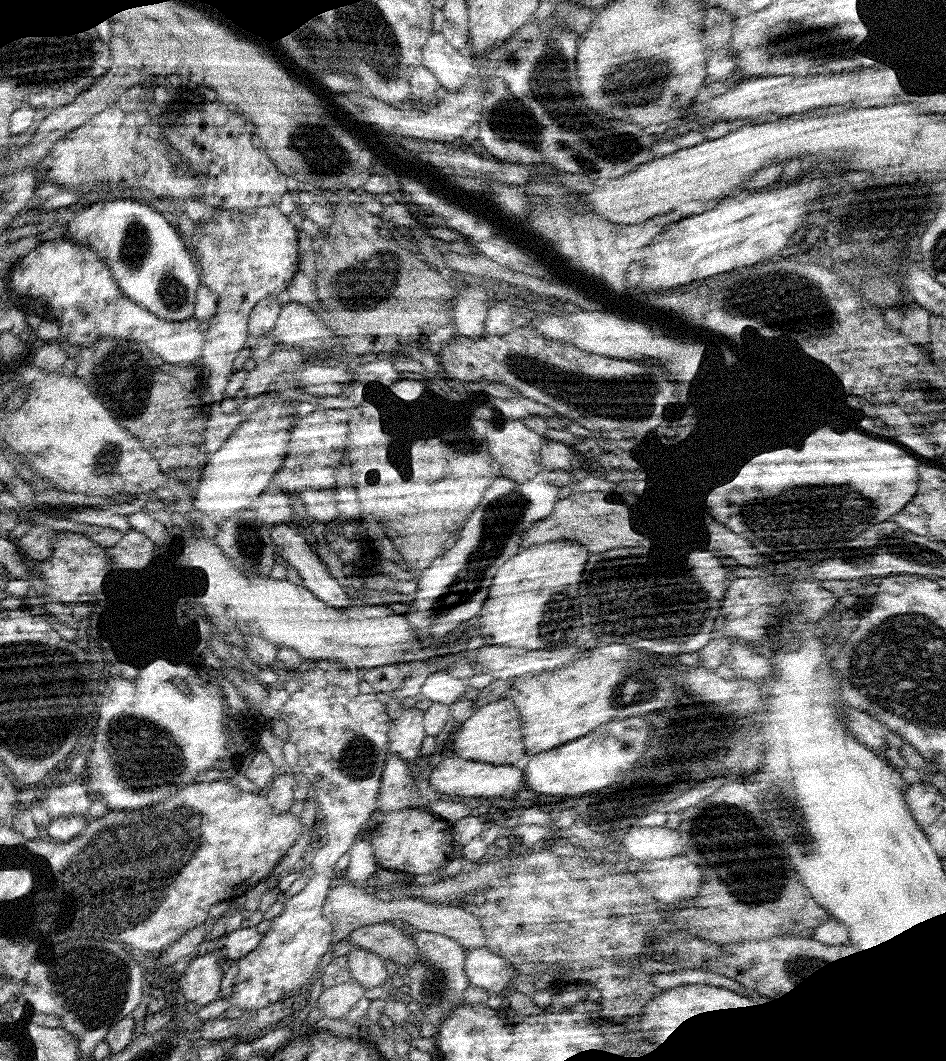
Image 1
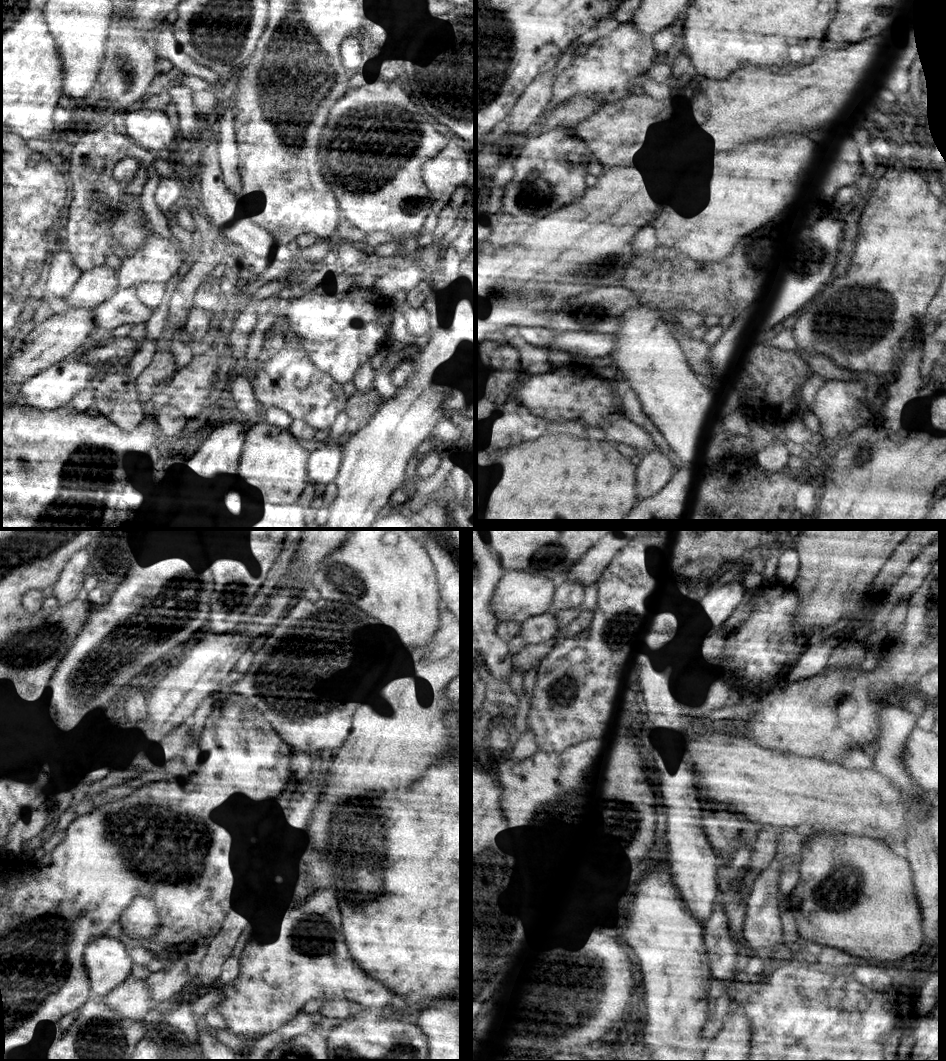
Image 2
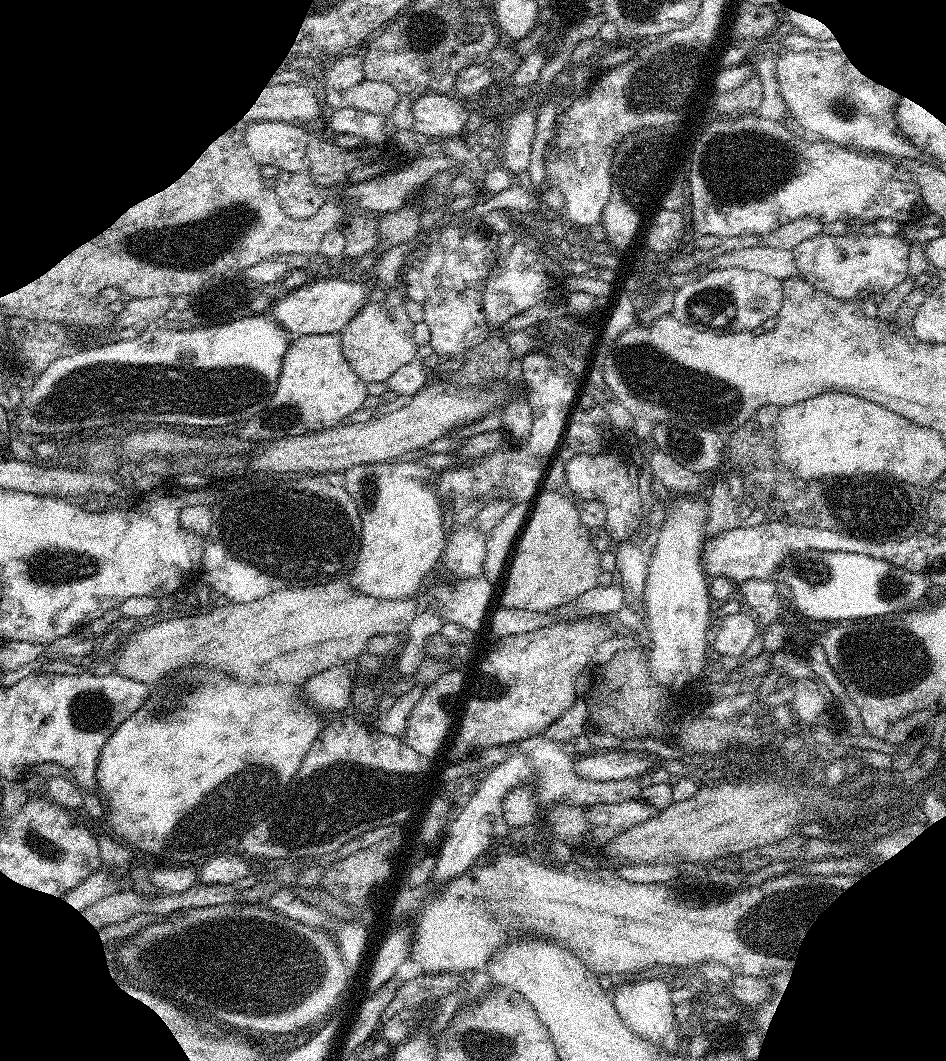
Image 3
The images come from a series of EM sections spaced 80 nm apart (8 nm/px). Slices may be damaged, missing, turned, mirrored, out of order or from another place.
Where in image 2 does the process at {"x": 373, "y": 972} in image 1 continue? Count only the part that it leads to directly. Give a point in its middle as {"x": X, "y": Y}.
{"x": 96, "y": 285}

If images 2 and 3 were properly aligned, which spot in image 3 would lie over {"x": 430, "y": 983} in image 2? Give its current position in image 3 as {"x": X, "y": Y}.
{"x": 141, "y": 819}

